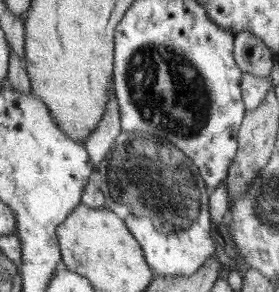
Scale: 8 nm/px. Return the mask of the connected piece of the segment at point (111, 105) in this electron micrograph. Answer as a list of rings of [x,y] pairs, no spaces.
[[[110,92],[111,100],[107,103],[107,114],[103,115],[103,122],[95,127],[84,147],[90,152],[91,161],[95,165],[94,177],[97,179],[101,170],[99,165],[107,154],[113,150],[117,137],[122,133],[121,109],[116,92]]]

